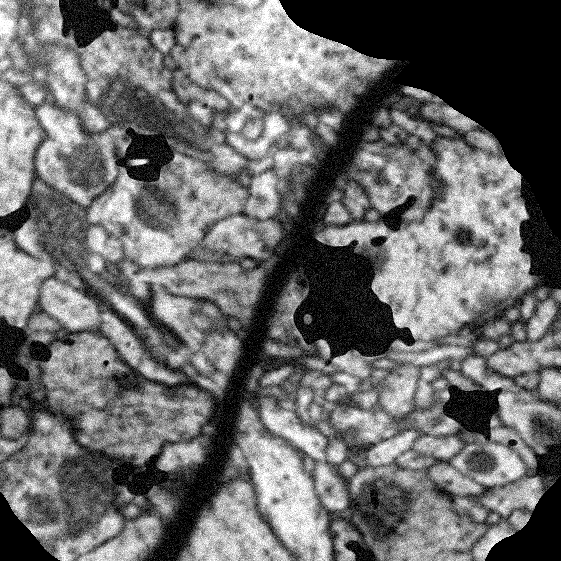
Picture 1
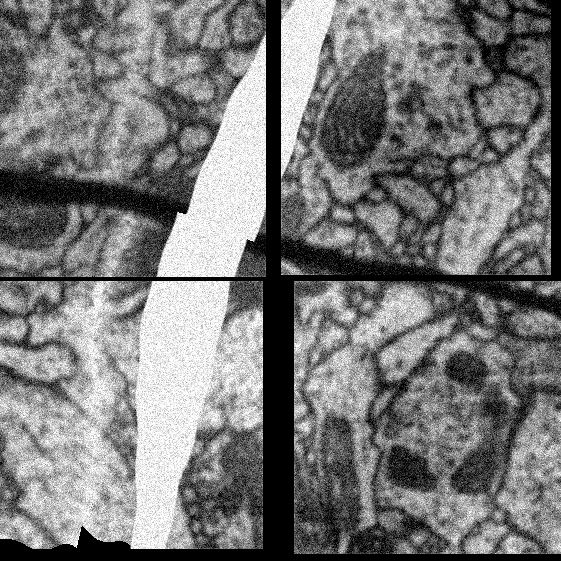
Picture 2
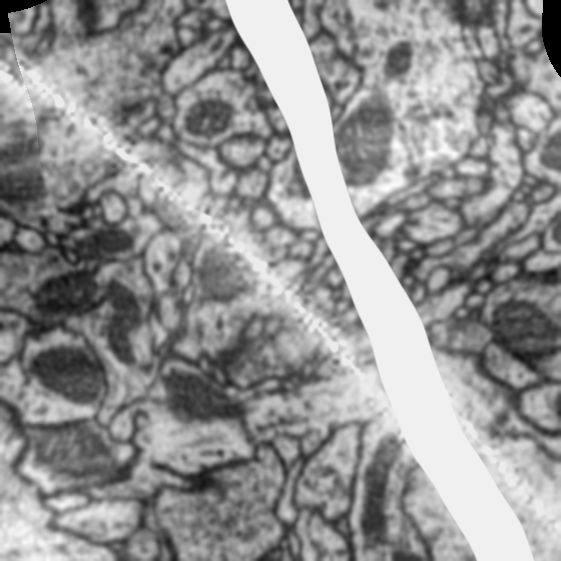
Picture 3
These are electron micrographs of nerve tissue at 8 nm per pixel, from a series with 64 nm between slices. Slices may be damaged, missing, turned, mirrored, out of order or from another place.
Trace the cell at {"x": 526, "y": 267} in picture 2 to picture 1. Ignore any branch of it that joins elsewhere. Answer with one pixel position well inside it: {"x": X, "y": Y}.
{"x": 441, "y": 474}

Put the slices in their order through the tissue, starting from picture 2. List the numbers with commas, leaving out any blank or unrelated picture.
2, 3, 1

